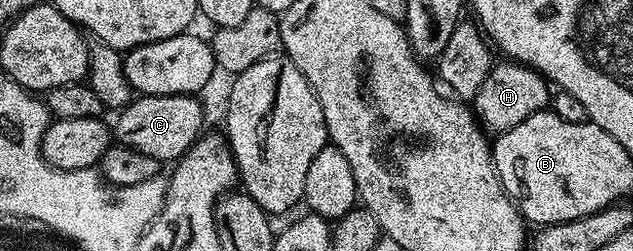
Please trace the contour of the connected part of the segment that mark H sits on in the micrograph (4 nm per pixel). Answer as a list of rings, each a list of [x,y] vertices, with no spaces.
[[[500,60],[493,65],[486,80],[482,80],[482,88],[478,88],[474,99],[474,113],[485,131],[499,136],[545,109],[550,102],[548,89],[550,83],[539,70],[523,66],[520,62]]]

